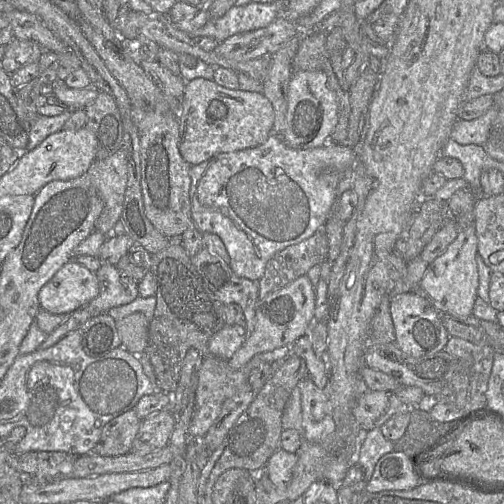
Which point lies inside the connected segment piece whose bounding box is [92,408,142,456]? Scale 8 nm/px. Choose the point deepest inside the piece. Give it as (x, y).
(117, 436)

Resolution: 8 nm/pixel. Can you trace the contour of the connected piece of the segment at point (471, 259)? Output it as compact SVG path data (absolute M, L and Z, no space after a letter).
M474 225L460 227L455 240L445 252L428 265L419 287L440 313L447 313L454 319L465 318L473 314L479 285L476 263L477 247L478 238Z

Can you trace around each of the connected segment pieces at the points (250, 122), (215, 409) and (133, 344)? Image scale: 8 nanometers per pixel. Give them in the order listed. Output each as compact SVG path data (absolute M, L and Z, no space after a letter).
M205 78L187 81L178 113L180 153L186 162L191 165L198 165L220 153L259 146L273 134L274 118L273 106L262 93L229 89L217 84L214 80Z
M282 346L269 352L257 354L250 362L238 369L230 367L228 360L213 355L205 357L199 372L195 409L188 428L189 435L193 437L204 437L206 435L219 416L224 401L234 396L247 383L252 370L264 363L283 362L288 356L290 356L290 346Z
M135 312L116 321L122 346L132 354L145 355L149 339L150 321L141 312Z

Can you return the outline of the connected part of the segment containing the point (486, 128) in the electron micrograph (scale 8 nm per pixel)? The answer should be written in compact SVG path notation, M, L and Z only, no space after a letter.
M493 104L484 114L472 120L458 119L453 125L450 137L461 145L484 145L489 138L498 109Z

